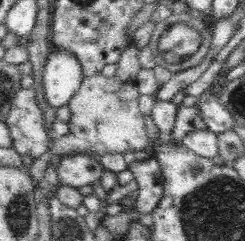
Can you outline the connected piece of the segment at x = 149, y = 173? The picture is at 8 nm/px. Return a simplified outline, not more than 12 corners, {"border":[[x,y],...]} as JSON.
{"border":[[154,158],[134,161],[135,211],[150,214],[163,199],[163,172]]}

